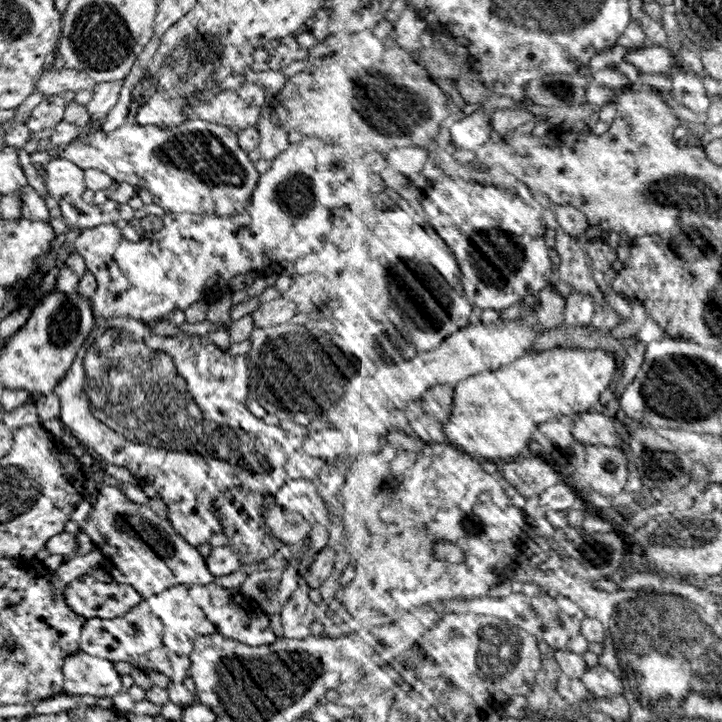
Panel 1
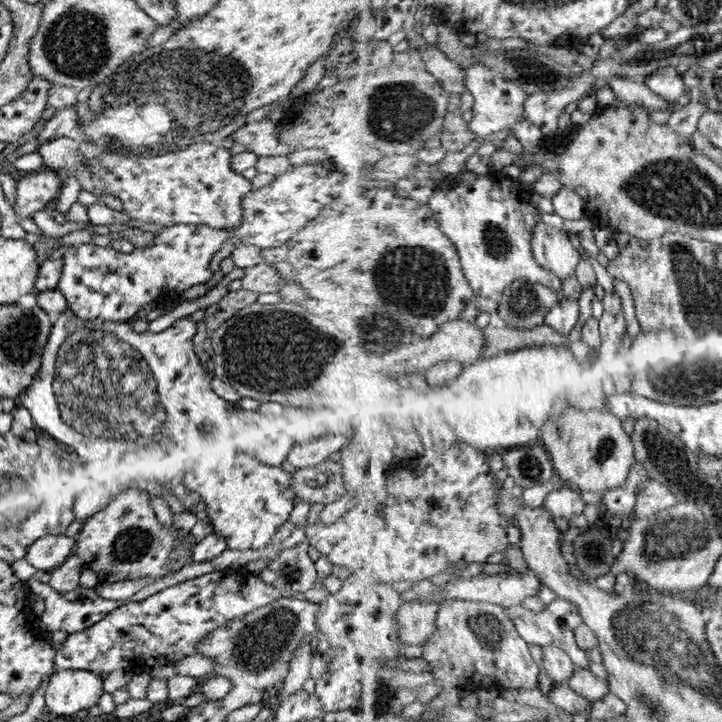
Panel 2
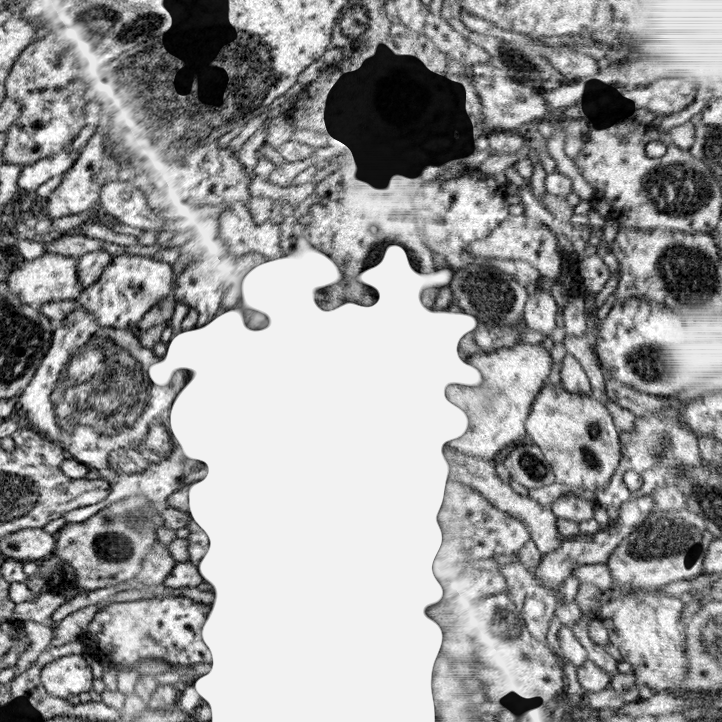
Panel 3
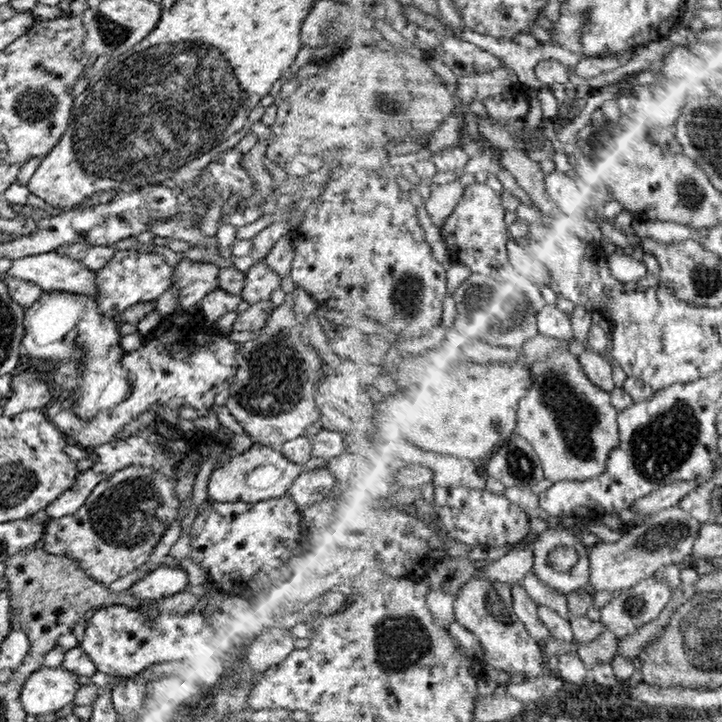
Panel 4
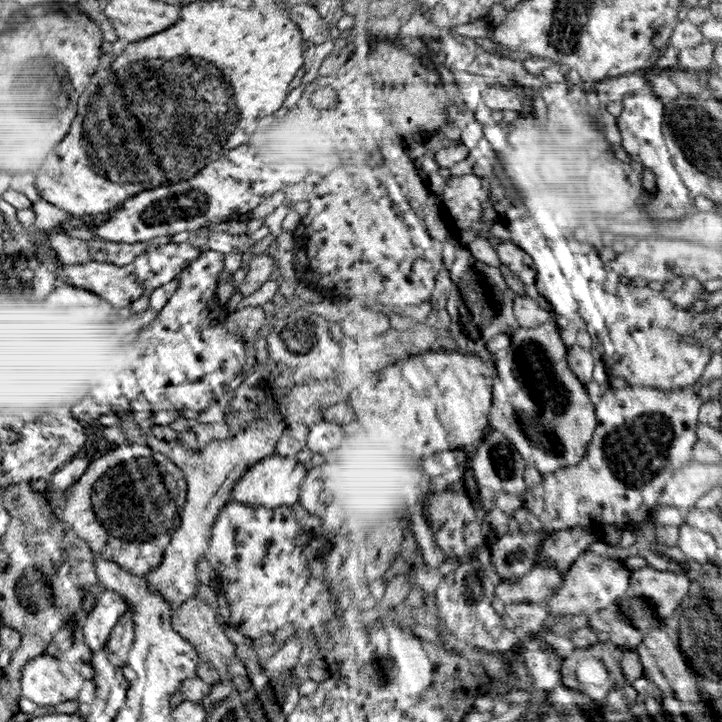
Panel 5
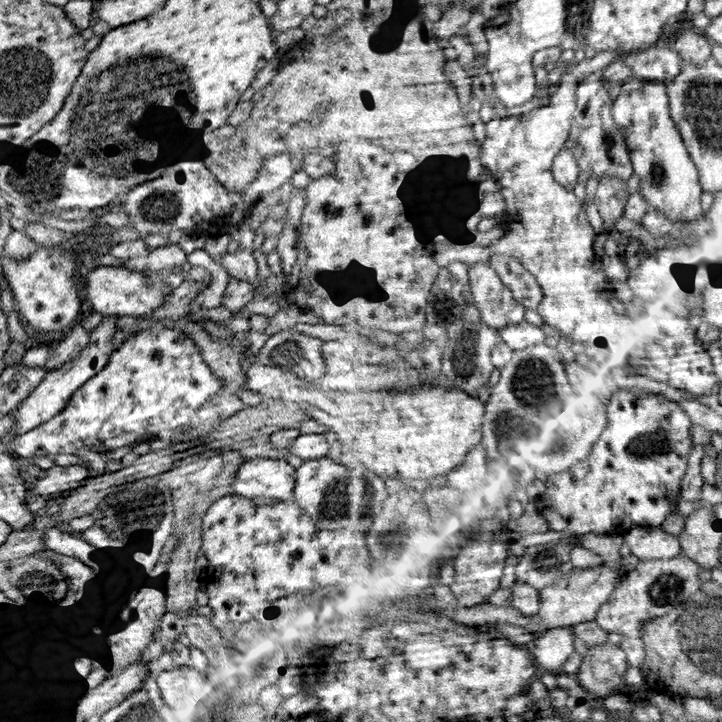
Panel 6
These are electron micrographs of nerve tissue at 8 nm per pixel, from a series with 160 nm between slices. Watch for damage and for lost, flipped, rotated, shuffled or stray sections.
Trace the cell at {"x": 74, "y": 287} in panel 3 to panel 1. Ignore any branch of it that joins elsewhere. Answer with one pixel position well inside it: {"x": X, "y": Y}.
{"x": 9, "y": 250}

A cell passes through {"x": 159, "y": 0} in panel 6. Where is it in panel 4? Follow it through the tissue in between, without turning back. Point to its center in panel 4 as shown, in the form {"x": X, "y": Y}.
{"x": 116, "y": 25}

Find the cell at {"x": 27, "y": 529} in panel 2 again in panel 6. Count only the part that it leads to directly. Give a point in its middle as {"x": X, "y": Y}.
{"x": 57, "y": 479}

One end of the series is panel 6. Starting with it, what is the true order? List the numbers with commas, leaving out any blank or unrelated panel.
6, 5, 4, 3, 2, 1

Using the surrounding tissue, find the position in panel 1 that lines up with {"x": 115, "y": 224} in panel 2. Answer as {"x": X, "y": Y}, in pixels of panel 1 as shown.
{"x": 141, "y": 212}

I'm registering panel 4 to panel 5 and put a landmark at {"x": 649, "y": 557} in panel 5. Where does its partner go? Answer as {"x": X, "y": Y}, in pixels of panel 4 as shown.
{"x": 654, "y": 549}

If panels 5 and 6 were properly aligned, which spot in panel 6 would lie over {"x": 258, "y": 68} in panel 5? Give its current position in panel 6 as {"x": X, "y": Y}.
{"x": 234, "y": 39}

